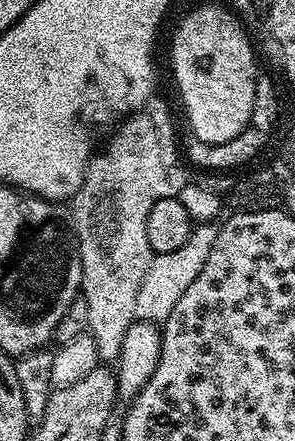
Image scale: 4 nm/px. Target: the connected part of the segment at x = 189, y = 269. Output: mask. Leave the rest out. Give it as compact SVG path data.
M200 223L194 227L191 238L187 242L168 254L155 254L149 264L149 270L141 280L139 298L135 298L135 314L137 320L147 320L150 324L160 325L175 310L175 302L183 298L188 286L199 276L211 248L215 244L218 227L214 223Z

